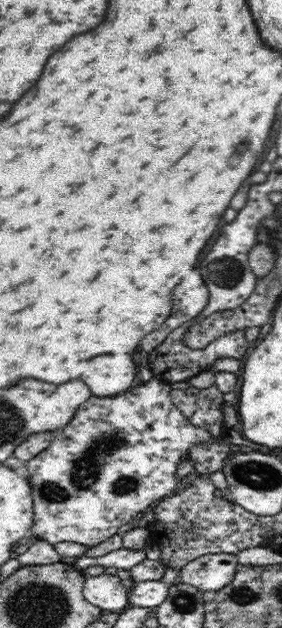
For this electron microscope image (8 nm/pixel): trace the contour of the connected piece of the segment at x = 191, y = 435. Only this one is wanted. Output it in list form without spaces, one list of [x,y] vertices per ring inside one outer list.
[[[153,376],[148,382],[114,397],[93,396],[78,408],[70,424],[54,433],[55,438],[49,445],[49,448],[46,448],[25,464],[23,472],[26,473],[27,480],[30,483],[34,503],[31,535],[39,538],[39,540],[45,540],[53,546],[59,544],[59,542],[77,542],[87,547],[95,547],[114,536],[123,524],[127,522],[132,523],[132,518],[138,513],[143,514],[145,511],[153,508],[157,502],[178,492],[180,480],[177,477],[178,464],[187,456],[188,450],[195,442],[210,442],[215,440],[215,437],[211,436],[209,431],[195,427],[195,425],[191,424],[191,421],[187,420],[187,417],[171,401],[171,391],[171,384],[161,382]]]

